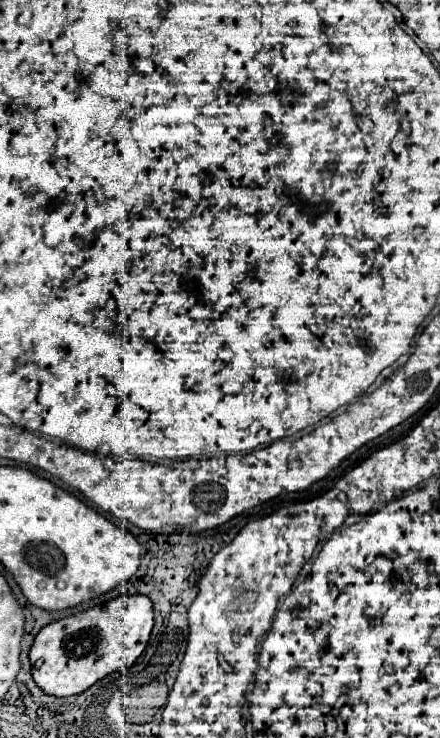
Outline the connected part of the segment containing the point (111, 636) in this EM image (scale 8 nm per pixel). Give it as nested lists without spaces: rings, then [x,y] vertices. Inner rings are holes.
[[[118,596],[108,604],[44,626],[30,648],[34,682],[50,696],[74,696],[104,676],[130,668],[148,646],[154,612],[148,596]]]

